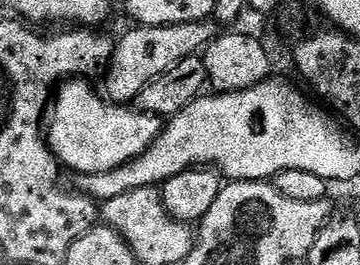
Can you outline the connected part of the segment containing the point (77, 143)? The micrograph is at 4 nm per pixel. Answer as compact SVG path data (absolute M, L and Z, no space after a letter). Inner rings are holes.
M75 78L63 83L53 93L52 107L44 124L44 135L63 169L71 168L74 174L95 176L116 170L144 154L164 124L159 117L150 116L147 112L139 112L130 106L109 104L86 83L85 79Z

